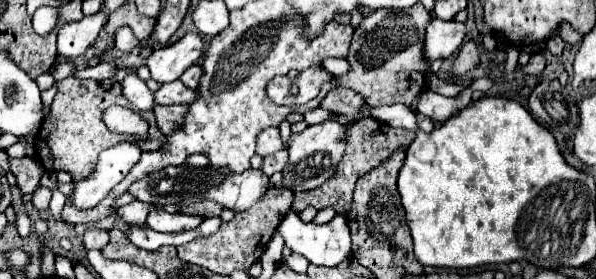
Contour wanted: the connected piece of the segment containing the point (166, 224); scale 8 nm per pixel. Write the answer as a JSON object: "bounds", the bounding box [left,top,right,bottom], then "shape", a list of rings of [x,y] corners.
{"bounds":[147,210,201,232],"shape":[[[151,210],[147,224],[157,232],[183,232],[183,230],[195,230],[201,224],[201,218],[185,214],[169,214],[165,210]]]}

